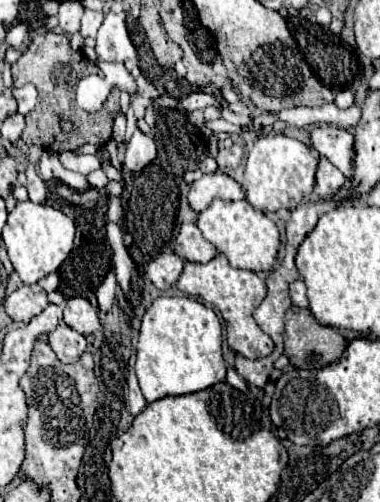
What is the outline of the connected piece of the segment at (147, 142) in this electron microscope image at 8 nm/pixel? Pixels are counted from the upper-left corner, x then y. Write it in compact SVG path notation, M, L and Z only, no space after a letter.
M136 129L128 147L126 147L124 169L126 171L140 171L154 159L156 159L156 143L148 135L144 135Z

